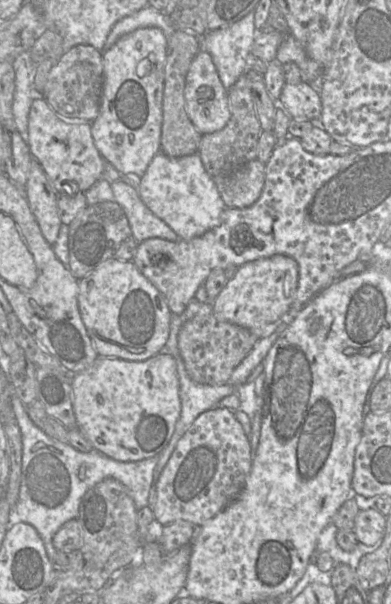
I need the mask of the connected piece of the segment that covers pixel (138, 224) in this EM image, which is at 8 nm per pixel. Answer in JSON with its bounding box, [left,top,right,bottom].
[111,180,180,242]

